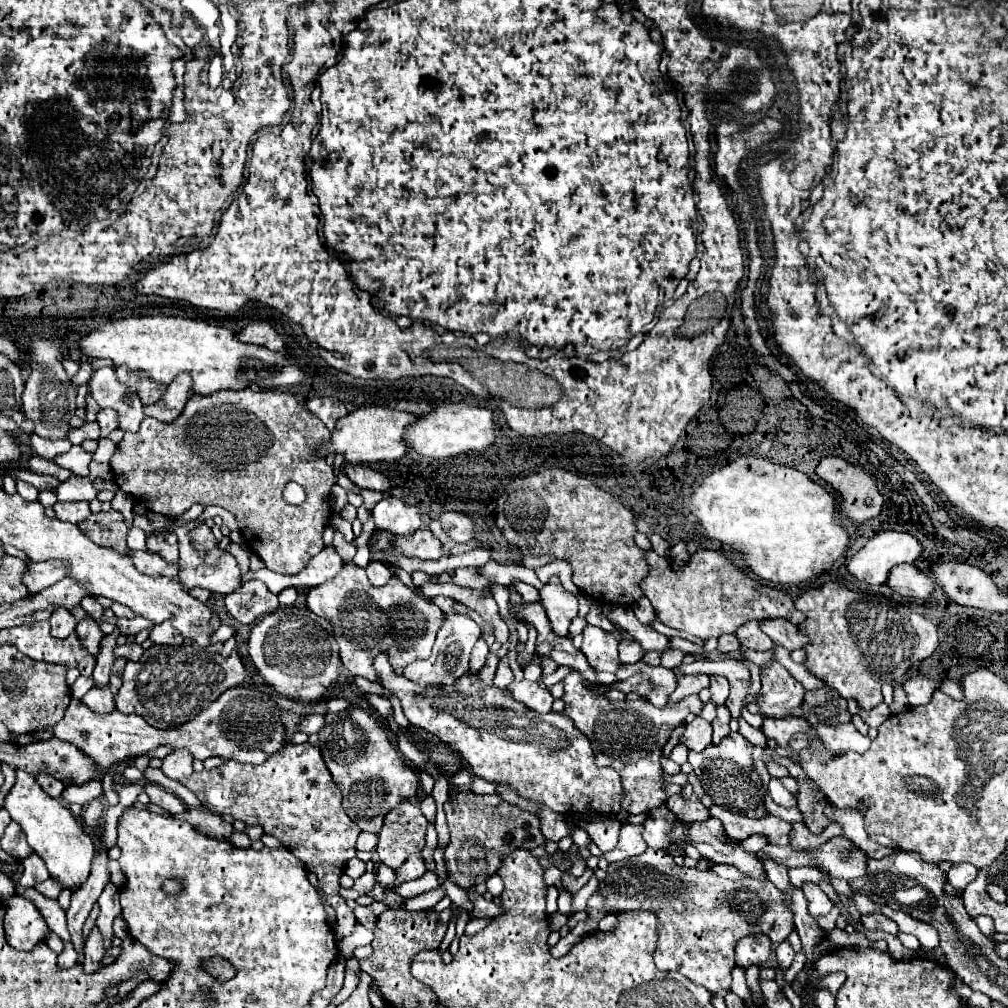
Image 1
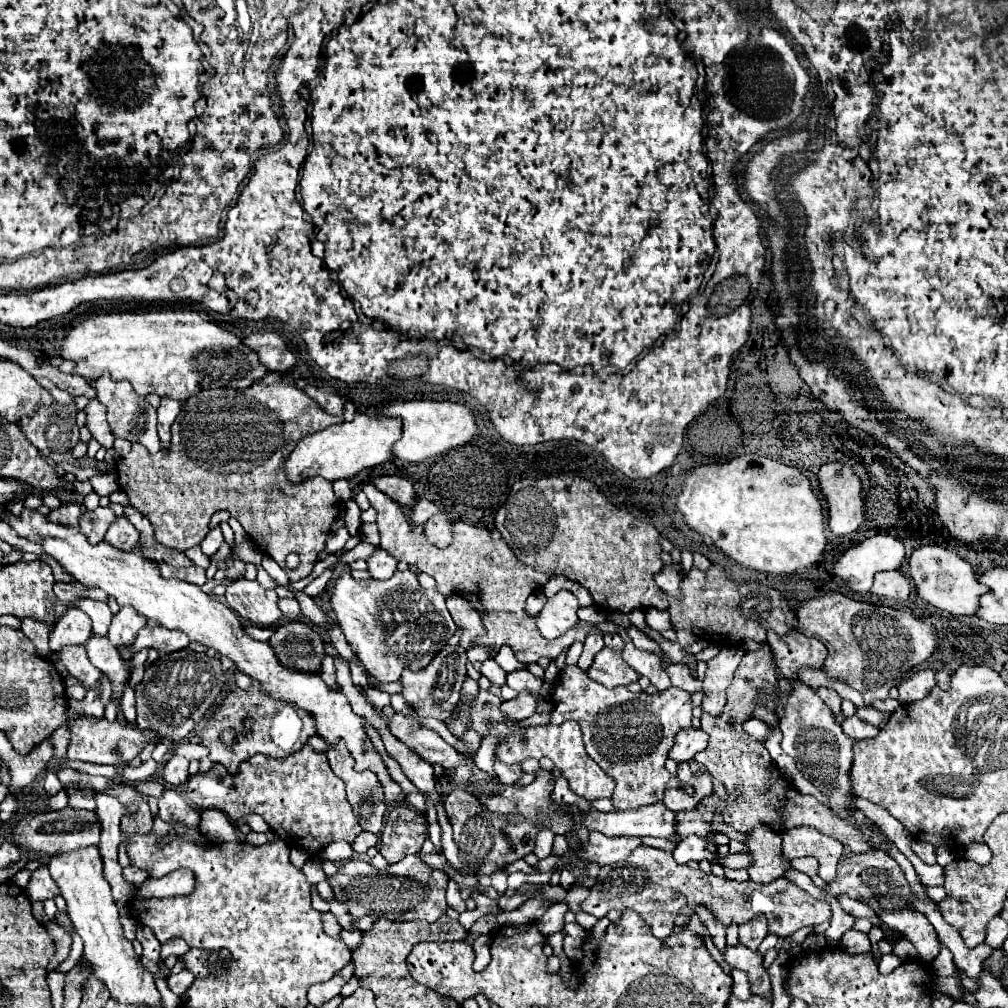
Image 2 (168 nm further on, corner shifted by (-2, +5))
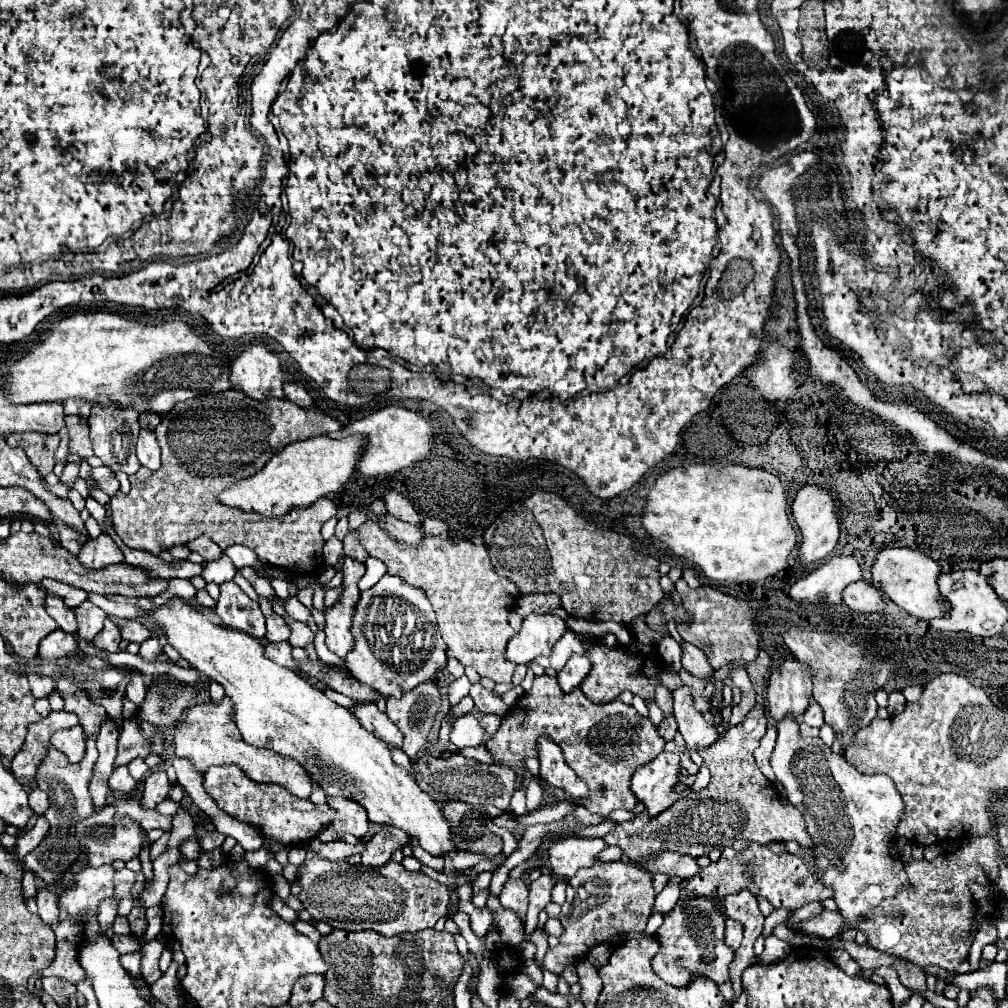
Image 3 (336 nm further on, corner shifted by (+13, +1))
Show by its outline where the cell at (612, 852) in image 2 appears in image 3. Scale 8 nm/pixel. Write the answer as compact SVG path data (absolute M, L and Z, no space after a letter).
M556 838L550 842L548 860L554 874L572 878L580 868L590 868L604 848L606 842L600 838Z

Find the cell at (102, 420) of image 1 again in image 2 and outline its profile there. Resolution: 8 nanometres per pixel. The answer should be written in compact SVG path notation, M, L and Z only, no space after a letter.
M97 402L93 406L85 406L85 414L87 414L87 428L91 430L91 434L97 438L97 442L103 448L113 448L115 436L111 434L111 428L107 426L107 418L105 418L105 410L103 406Z

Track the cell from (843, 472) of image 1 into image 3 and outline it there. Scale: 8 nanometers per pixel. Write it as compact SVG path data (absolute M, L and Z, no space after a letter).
M810 484L810 486L804 486L794 502L792 502L792 516L800 528L800 556L798 556L798 562L800 564L810 564L810 562L818 562L822 558L826 558L836 542L838 542L838 534L840 534L840 528L838 528L838 520L836 520L836 514L834 514L834 498L820 486L816 484Z

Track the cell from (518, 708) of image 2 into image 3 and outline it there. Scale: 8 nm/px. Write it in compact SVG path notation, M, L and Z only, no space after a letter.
M464 714L460 716L450 732L450 742L456 744L458 748L468 748L468 746L478 746L482 740L484 730L480 728L480 722L474 714Z

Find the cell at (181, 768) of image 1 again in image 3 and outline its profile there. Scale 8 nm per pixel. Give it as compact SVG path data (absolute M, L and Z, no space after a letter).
M154 770L144 780L144 796L142 796L142 808L154 810L160 802L166 800L172 784L166 778L164 770Z

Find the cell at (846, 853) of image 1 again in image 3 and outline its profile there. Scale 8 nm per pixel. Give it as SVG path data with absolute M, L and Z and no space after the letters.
M664 852L656 854L656 858L648 858L648 862L640 862L652 876L666 874L666 876L678 876L678 878L690 878L698 872L698 864L690 856L682 856L676 852Z

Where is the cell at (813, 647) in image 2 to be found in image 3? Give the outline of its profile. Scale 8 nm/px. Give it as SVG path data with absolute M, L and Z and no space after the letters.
M796 658L784 660L768 680L768 712L780 722L790 714L798 718L804 714L812 698L812 674L808 666L802 666Z

